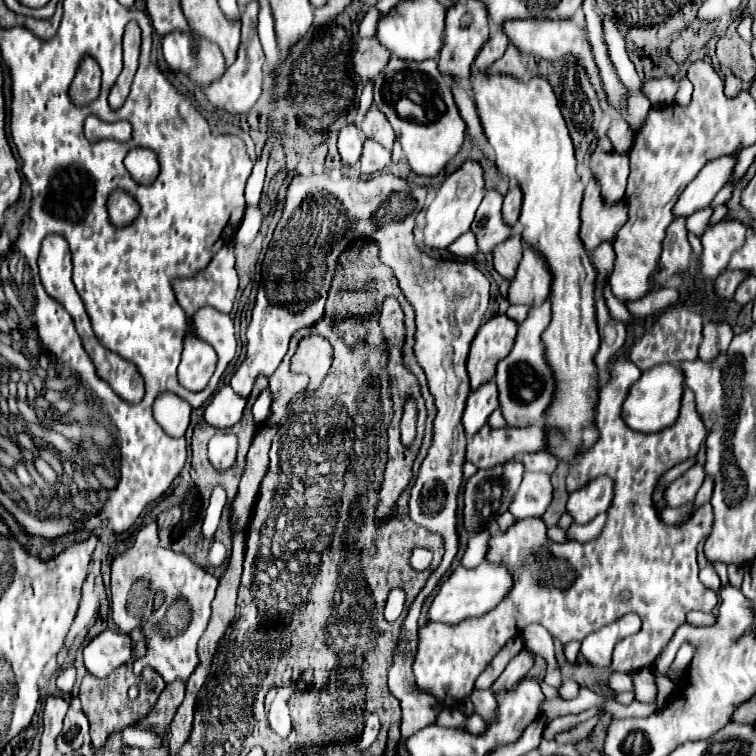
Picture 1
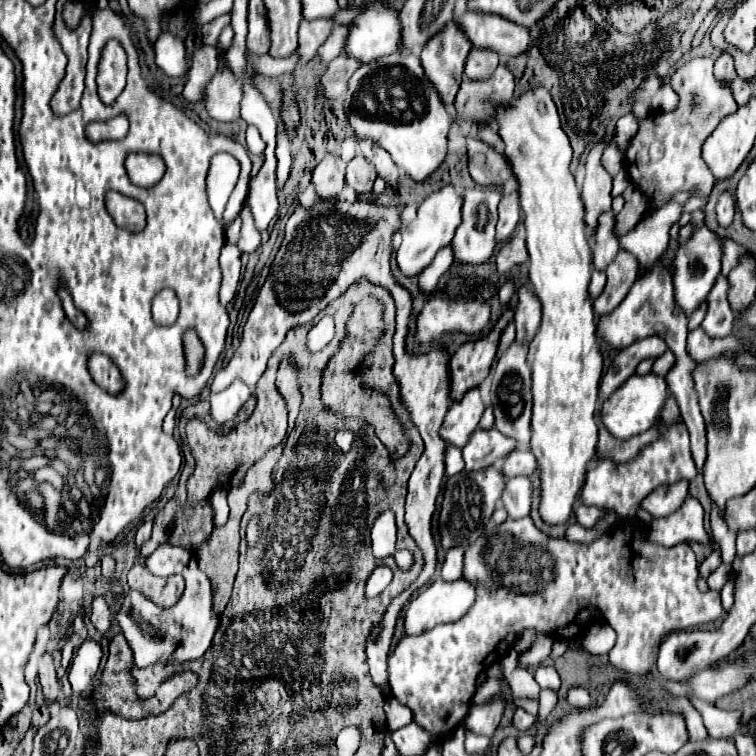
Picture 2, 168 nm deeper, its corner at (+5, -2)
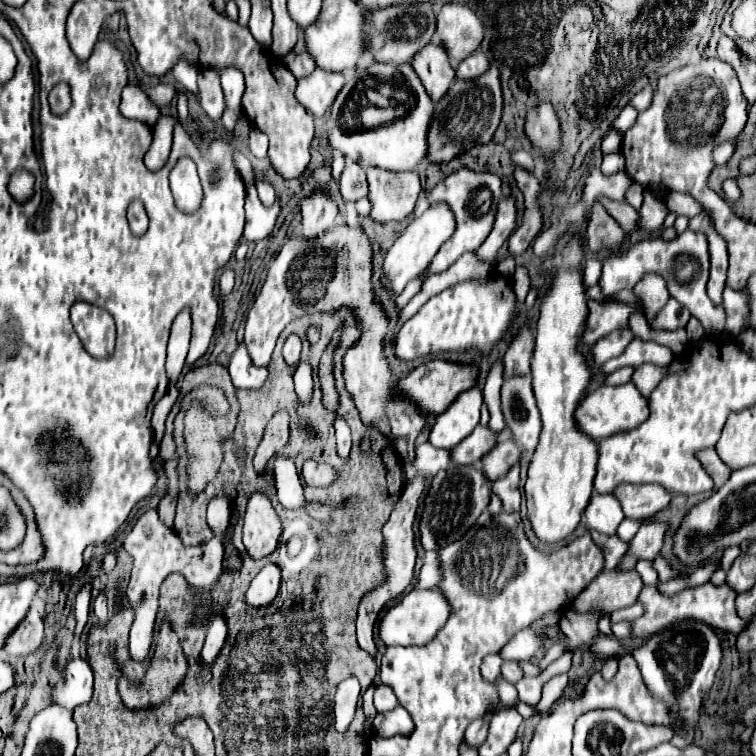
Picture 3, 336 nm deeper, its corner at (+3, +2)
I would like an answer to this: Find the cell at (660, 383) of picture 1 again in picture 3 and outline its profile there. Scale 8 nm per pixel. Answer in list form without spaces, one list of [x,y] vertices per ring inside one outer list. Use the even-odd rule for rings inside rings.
[[[624,383],[616,387],[602,385],[580,401],[574,417],[578,427],[584,433],[592,435],[592,439],[602,439],[612,433],[626,433],[626,429],[636,429],[636,425],[642,425],[648,419],[648,397],[642,397],[634,383]]]

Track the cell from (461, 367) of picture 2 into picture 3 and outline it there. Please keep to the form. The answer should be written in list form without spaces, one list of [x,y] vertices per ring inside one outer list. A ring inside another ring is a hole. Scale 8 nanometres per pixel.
[[[432,359],[420,367],[416,367],[406,379],[398,383],[398,389],[410,397],[422,411],[426,413],[442,413],[464,389],[470,389],[476,385],[478,379],[478,365],[458,365],[450,361]]]

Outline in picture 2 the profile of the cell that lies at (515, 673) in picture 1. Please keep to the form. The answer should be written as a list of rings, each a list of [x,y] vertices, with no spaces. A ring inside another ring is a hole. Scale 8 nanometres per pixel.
[[[494,697],[488,705],[478,705],[478,707],[472,707],[468,717],[464,719],[464,725],[468,731],[476,733],[476,735],[486,735],[486,737],[492,737],[498,723],[500,723],[500,717],[502,717],[502,711],[504,711],[504,701],[502,697]]]

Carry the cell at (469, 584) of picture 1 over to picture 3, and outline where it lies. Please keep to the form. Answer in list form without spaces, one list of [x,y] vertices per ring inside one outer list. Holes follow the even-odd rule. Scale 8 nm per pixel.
[[[414,587],[388,609],[388,613],[380,623],[380,637],[386,645],[424,645],[432,641],[432,637],[444,627],[450,615],[452,615],[452,605],[440,593],[440,589]]]

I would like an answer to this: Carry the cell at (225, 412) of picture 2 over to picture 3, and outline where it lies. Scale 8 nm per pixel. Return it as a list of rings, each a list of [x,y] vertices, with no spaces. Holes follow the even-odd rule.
[[[242,343],[238,345],[238,349],[234,351],[234,355],[230,359],[228,373],[232,377],[234,387],[238,387],[238,389],[260,389],[268,377],[266,367],[254,367],[252,365],[252,359],[248,357]]]

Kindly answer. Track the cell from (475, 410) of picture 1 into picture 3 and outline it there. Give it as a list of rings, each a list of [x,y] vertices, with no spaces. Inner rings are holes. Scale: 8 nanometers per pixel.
[[[478,387],[460,393],[458,399],[436,417],[430,431],[430,443],[440,449],[456,447],[478,425],[482,403],[482,391]]]

